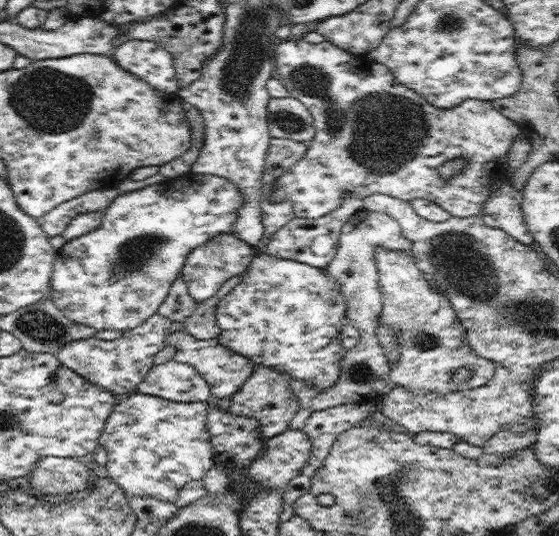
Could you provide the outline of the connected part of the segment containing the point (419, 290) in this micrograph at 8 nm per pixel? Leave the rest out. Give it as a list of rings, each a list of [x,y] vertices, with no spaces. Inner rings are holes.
[[[383,246],[375,249],[376,265],[379,275],[379,290],[382,293],[383,308],[380,322],[394,328],[400,340],[400,359],[391,362],[390,379],[396,386],[408,388],[415,396],[435,392],[449,394],[453,390],[465,391],[466,389],[479,388],[487,384],[495,373],[495,363],[480,357],[469,344],[466,328],[456,315],[451,301],[444,296],[433,282],[427,280],[423,272],[415,264],[410,251],[389,250]],[[461,367],[473,369],[474,374],[468,382],[455,382],[452,379],[454,372]]]

